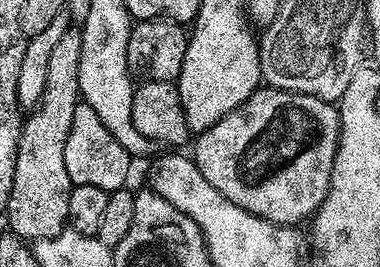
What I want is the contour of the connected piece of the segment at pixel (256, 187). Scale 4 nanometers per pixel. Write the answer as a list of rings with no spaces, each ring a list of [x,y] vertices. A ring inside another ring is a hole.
[[[258,88],[239,108],[227,112],[227,116],[211,124],[211,128],[196,135],[191,157],[199,172],[203,172],[207,181],[219,188],[231,204],[280,226],[297,226],[304,218],[305,221],[312,219],[327,196],[340,131],[341,116],[334,103],[306,94]]]

